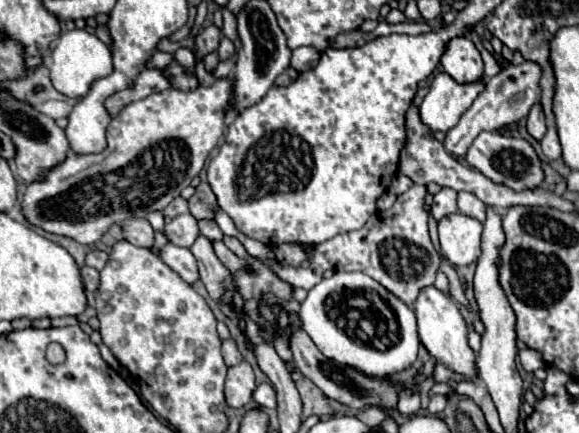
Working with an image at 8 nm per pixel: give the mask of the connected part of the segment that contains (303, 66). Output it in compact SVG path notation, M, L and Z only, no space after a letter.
M301 46L297 50L293 50L293 56L291 56L291 68L295 68L297 72L305 72L305 70L311 70L317 66L319 62L319 52L311 46Z

